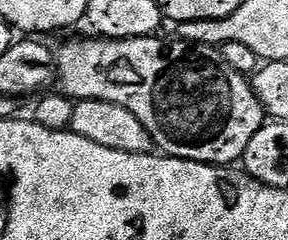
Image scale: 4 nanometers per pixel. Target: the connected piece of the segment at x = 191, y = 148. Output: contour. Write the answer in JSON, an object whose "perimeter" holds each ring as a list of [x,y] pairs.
{"perimeter":[[[160,35],[140,36],[139,38],[131,38],[130,40],[106,40],[104,38],[89,38],[93,40],[69,40],[60,49],[55,52],[55,80],[59,85],[59,91],[62,96],[68,96],[74,101],[78,100],[102,100],[103,102],[115,102],[115,106],[123,106],[127,110],[131,110],[131,114],[135,114],[135,118],[139,118],[139,122],[147,124],[147,134],[151,134],[151,138],[155,141],[156,147],[162,153],[187,153],[188,159],[199,162],[200,164],[216,164],[218,166],[233,166],[244,157],[247,146],[251,142],[251,138],[255,138],[257,131],[267,122],[267,113],[264,106],[259,102],[259,98],[253,92],[253,85],[244,76],[240,76],[235,70],[231,70],[231,66],[227,66],[227,62],[221,56],[220,47],[212,48],[206,44],[193,44],[189,40],[173,38],[170,44],[164,44]]]}

